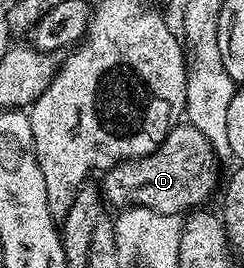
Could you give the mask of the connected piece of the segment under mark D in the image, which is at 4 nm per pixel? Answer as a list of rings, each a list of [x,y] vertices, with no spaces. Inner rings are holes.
[[[179,123],[169,131],[169,135],[165,135],[157,151],[138,157],[136,161],[123,161],[106,170],[102,174],[101,193],[111,207],[140,205],[165,215],[183,215],[195,207],[190,205],[205,200],[214,191],[215,184],[217,189],[220,184],[218,160],[215,148],[205,135],[201,135],[201,131],[197,131],[197,127]]]

